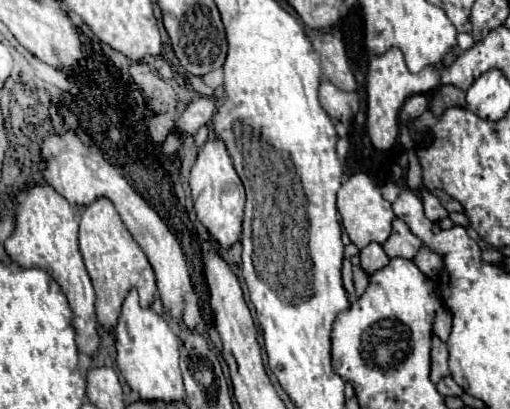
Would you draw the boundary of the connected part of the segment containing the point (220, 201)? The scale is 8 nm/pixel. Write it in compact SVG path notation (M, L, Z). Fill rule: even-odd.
M211 138L199 150L197 162L191 170L191 194L197 218L209 230L209 234L225 248L235 244L241 236L243 222L243 206L245 206L245 190L233 168L233 160L229 150L221 138Z

